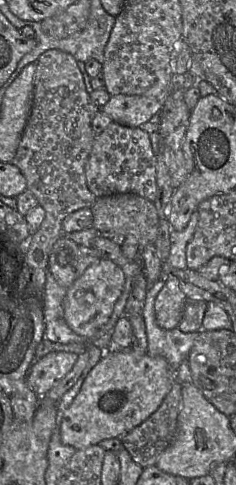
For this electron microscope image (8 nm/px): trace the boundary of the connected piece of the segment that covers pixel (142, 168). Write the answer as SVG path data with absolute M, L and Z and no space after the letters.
M111 122L99 135L85 164L89 190L98 198L119 193L133 193L153 202L156 199L156 156L147 132Z

